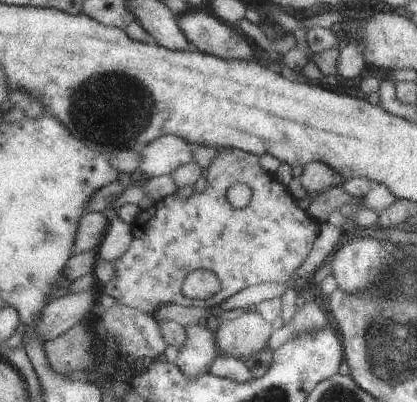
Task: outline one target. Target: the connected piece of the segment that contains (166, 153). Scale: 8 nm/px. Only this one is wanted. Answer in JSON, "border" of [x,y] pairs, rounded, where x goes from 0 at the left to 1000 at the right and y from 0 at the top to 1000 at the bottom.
{"border":[[[420,333],[391,336],[341,368],[331,423],[345,443],[408,435],[434,408],[468,403],[468,368],[477,368],[477,361],[448,353],[444,343]]]}

